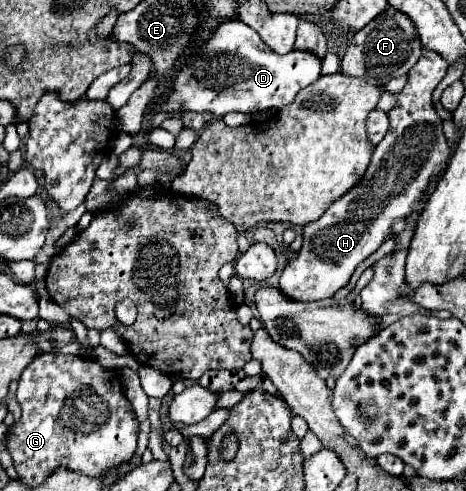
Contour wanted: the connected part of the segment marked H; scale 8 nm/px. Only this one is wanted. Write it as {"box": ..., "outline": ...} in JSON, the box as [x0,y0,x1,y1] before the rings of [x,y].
{"box":[280,51,450,303],"outline":[[[422,51],[418,63],[406,75],[408,81],[406,81],[404,89],[396,95],[396,99],[400,101],[400,107],[396,107],[396,109],[392,109],[388,113],[390,131],[376,145],[370,167],[364,173],[362,181],[356,187],[352,187],[352,191],[348,191],[348,195],[334,201],[318,221],[304,225],[304,233],[302,233],[304,235],[304,245],[298,251],[296,259],[286,265],[286,269],[284,269],[282,277],[280,277],[280,291],[288,299],[296,299],[296,301],[302,301],[302,303],[322,301],[322,299],[332,297],[338,289],[346,287],[352,273],[356,271],[356,267],[364,259],[368,259],[392,235],[390,225],[396,219],[408,217],[412,205],[424,197],[432,177],[440,175],[444,171],[444,167],[448,163],[448,157],[450,157],[450,149],[448,149],[446,137],[442,133],[442,119],[438,117],[436,109],[432,107],[432,91],[442,81],[446,71],[448,71],[448,63],[444,63],[444,59],[438,53]]]}

